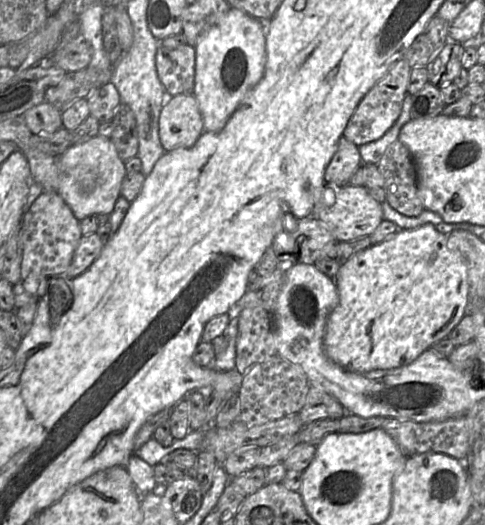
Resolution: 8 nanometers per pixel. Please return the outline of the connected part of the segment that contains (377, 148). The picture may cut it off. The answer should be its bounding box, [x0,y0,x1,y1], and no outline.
[359,93,413,164]

